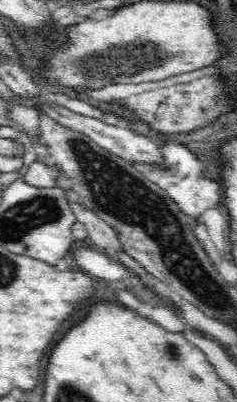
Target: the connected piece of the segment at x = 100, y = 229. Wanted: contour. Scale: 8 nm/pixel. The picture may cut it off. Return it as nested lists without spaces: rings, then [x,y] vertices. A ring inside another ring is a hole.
[[[70,202],[70,206],[76,217],[75,221],[83,223],[83,227],[87,231],[87,242],[92,242],[111,254],[121,255],[123,247],[121,247],[118,235],[111,225],[97,217],[92,211],[79,207],[75,202]]]

